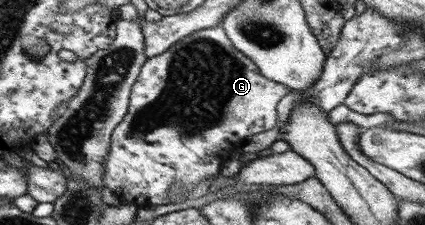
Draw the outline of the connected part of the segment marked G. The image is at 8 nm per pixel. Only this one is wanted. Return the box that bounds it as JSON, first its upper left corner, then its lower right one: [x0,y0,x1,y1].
[102,25,292,207]

